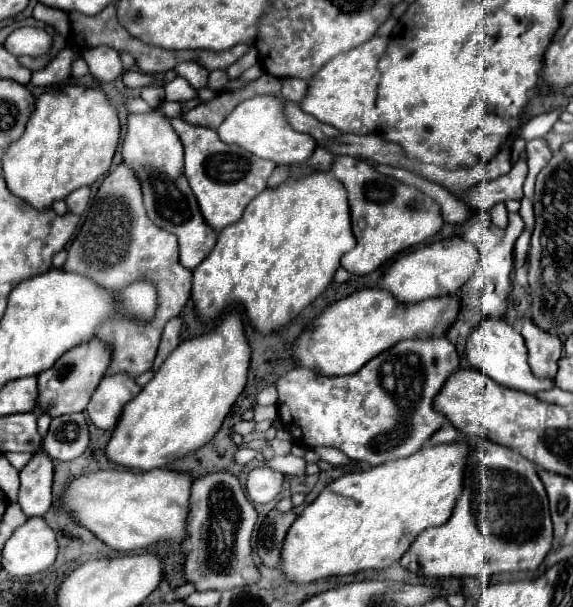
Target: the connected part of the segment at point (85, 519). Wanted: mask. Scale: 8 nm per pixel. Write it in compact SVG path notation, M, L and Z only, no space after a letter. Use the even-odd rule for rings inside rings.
M105 469L73 477L65 485L61 501L77 525L89 529L111 549L131 553L161 541L169 541L171 549L177 551L179 543L187 539L185 519L189 513L189 495L191 479L183 473L153 469L135 475L131 471Z

